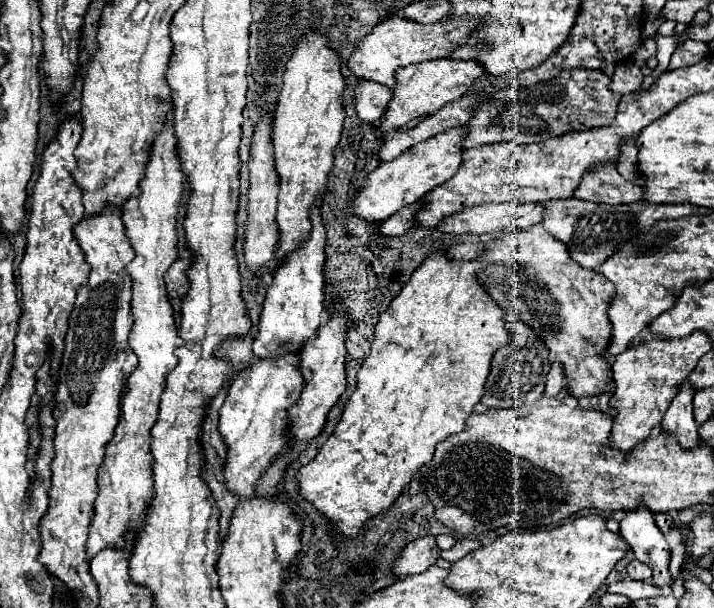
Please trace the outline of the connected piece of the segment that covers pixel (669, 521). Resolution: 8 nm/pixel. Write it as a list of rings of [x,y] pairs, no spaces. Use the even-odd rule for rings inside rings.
[[[656,513],[654,517],[656,517],[658,529],[660,529],[664,535],[668,535],[668,533],[672,531],[672,527],[674,527],[674,519],[672,519],[668,513]]]

